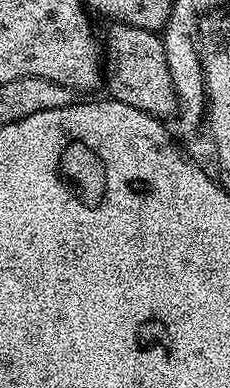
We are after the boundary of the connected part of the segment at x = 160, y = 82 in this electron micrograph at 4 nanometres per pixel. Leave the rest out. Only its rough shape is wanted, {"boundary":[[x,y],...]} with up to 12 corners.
{"boundary":[[104,35],[109,98],[166,121],[178,94],[162,35]]}

